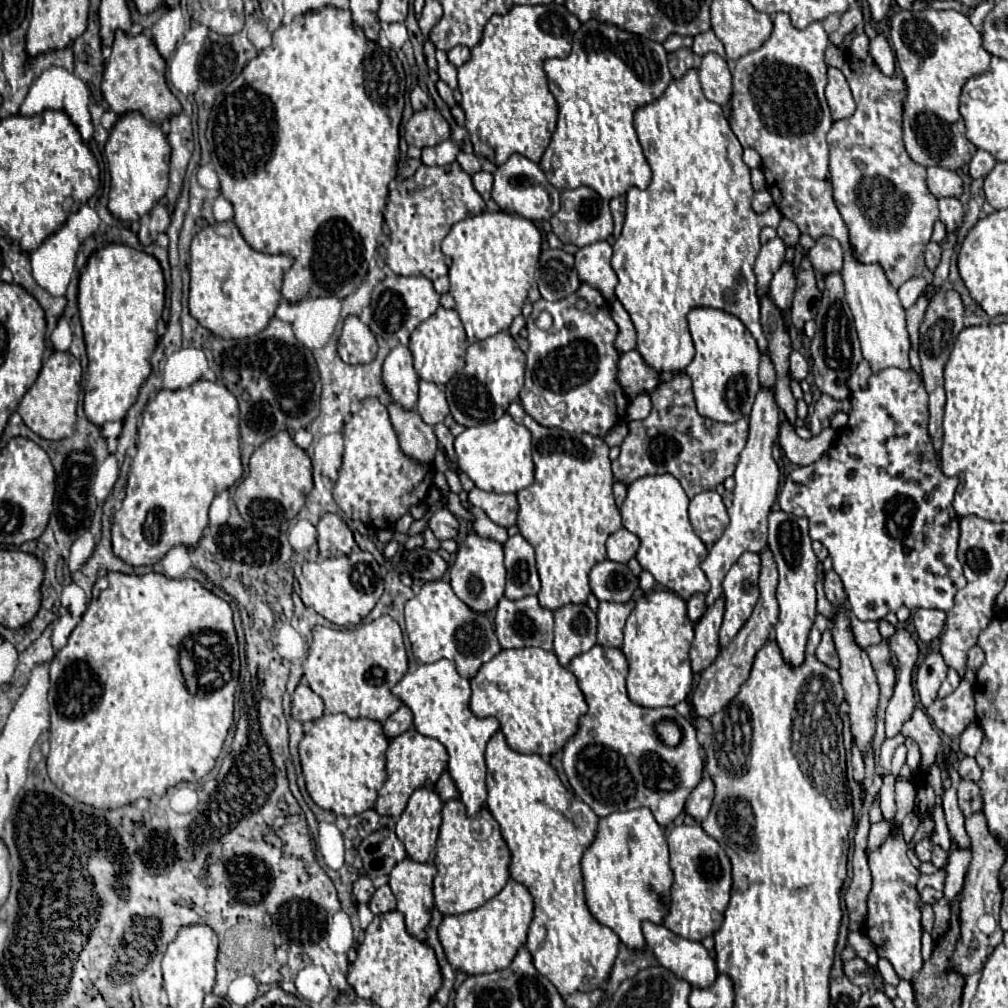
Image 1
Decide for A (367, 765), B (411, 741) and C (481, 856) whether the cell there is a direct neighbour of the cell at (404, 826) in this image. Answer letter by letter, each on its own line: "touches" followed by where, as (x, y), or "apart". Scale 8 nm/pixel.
A: apart
B: touches (410, 797)
C: touches (438, 832)

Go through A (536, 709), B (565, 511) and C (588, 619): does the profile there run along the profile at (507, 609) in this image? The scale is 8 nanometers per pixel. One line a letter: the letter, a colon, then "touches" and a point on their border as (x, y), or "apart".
A: touches (529, 646)
B: touches (542, 605)
C: touches (553, 631)

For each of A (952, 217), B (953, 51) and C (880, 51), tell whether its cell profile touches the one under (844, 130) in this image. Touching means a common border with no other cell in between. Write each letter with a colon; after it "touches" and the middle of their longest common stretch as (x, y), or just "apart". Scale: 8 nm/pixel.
A: touches (938, 209)
B: touches (902, 127)
C: touches (882, 71)

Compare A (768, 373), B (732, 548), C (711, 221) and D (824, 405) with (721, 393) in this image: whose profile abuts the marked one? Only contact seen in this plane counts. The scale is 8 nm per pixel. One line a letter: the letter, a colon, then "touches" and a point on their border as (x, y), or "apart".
A: touches (758, 371)
B: touches (754, 401)
C: touches (726, 312)
D: apart

